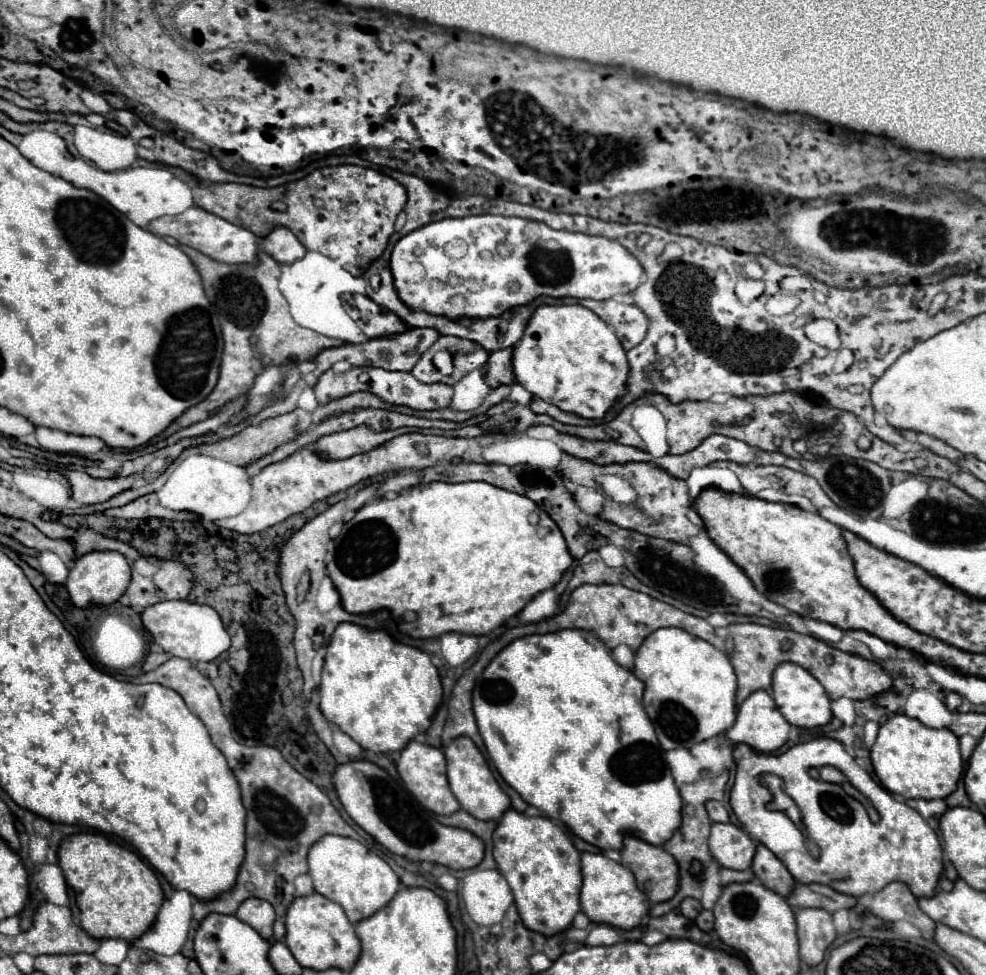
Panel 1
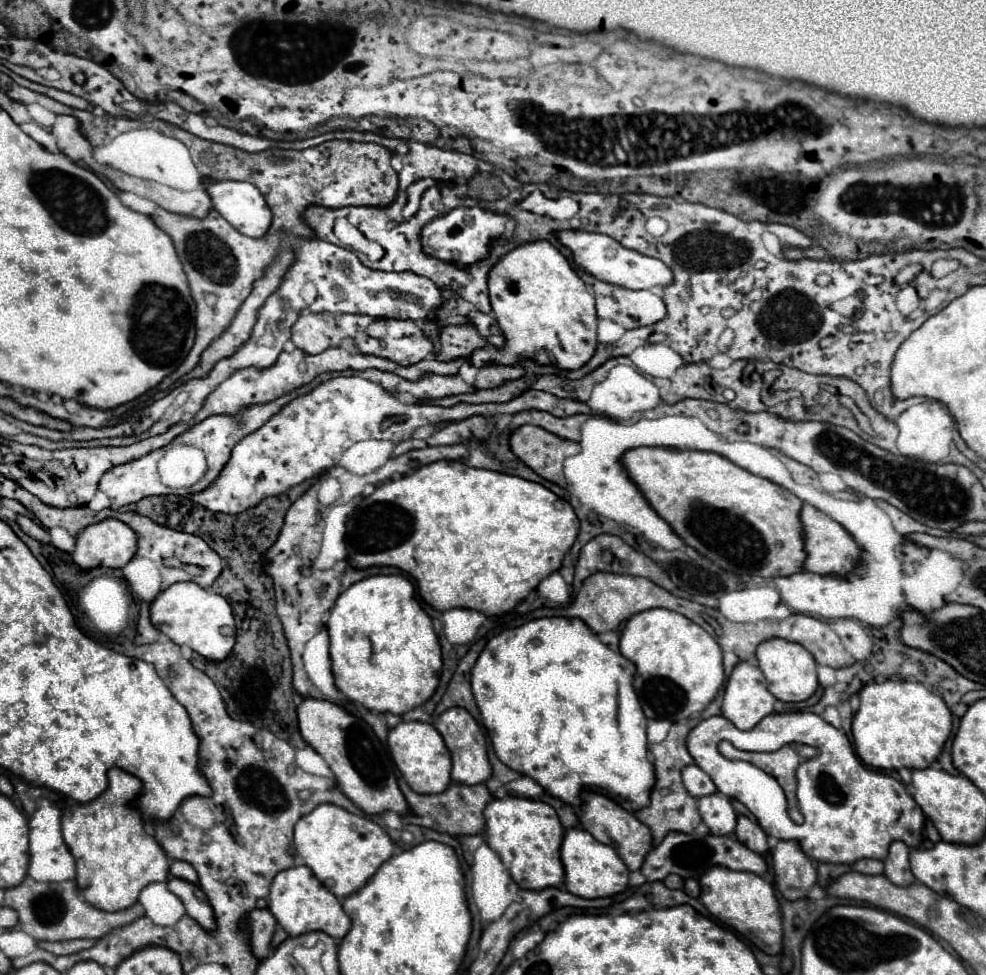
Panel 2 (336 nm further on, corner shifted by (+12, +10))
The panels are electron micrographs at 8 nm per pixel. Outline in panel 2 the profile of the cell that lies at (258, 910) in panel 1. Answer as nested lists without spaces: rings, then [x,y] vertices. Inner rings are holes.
[[[255,909],[253,913],[249,913],[247,927],[249,927],[249,933],[253,933],[251,945],[253,945],[255,957],[265,959],[269,955],[269,945],[271,945],[275,925],[277,921],[269,909]]]

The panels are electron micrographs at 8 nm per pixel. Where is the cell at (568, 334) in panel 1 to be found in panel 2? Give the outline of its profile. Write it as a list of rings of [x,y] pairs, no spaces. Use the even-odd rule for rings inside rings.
[[[547,239],[523,243],[509,253],[505,253],[489,271],[489,299],[493,307],[493,315],[505,335],[505,347],[483,347],[471,353],[469,363],[473,367],[483,367],[487,363],[515,365],[523,357],[531,357],[541,365],[555,365],[559,369],[579,369],[593,357],[597,347],[597,313],[595,299],[587,291],[583,279],[569,265],[567,257]]]

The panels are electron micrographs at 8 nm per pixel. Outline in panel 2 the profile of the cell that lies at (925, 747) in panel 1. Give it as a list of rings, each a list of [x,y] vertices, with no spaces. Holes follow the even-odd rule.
[[[917,681],[867,683],[859,691],[861,707],[855,713],[851,735],[860,760],[875,769],[925,769],[931,765],[947,737],[951,736],[951,711],[939,693]]]

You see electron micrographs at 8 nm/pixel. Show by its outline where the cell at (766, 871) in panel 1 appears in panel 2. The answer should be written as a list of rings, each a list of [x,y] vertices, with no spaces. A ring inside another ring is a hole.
[[[745,815],[737,817],[737,827],[735,827],[735,837],[747,845],[749,849],[753,849],[759,855],[767,853],[767,835],[765,831],[759,827],[759,823],[751,821]]]

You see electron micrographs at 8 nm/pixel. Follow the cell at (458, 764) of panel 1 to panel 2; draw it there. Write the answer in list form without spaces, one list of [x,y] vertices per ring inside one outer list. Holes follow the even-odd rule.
[[[451,707],[451,709],[443,711],[435,721],[435,729],[443,735],[447,747],[451,751],[451,759],[453,759],[451,779],[453,781],[465,783],[465,785],[477,785],[477,783],[483,783],[491,777],[491,765],[489,765],[489,759],[487,759],[485,737],[479,729],[479,723],[473,719],[473,715],[467,709]]]

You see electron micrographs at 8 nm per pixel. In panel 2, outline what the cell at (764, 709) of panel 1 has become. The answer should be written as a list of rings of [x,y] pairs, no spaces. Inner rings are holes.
[[[737,663],[727,685],[721,713],[737,725],[737,729],[753,729],[773,711],[777,699],[769,693],[765,677],[757,665]]]

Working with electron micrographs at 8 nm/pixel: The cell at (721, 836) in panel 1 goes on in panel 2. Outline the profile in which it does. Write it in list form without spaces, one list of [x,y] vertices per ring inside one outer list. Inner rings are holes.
[[[719,793],[701,797],[699,813],[713,835],[729,835],[737,825],[737,813],[733,811],[729,799],[721,797]]]

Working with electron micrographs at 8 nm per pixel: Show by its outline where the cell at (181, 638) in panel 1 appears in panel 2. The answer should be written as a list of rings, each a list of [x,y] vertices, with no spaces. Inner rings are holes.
[[[175,583],[151,603],[151,621],[173,643],[187,645],[209,661],[223,661],[235,645],[235,621],[225,597],[211,593],[197,583]]]

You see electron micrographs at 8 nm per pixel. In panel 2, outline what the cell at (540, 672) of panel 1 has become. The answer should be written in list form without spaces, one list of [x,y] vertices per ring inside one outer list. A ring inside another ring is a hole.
[[[543,617],[531,620],[521,627],[513,629],[513,631],[505,631],[501,635],[495,635],[493,639],[489,639],[489,643],[481,651],[477,663],[471,671],[471,687],[473,687],[477,707],[479,707],[480,721],[484,727],[487,727],[487,731],[491,735],[493,749],[495,749],[497,757],[507,767],[511,767],[513,771],[519,771],[523,775],[533,777],[545,791],[549,791],[551,795],[559,797],[561,801],[565,801],[573,807],[581,805],[581,791],[583,789],[595,789],[595,791],[603,791],[611,797],[617,797],[619,801],[623,801],[623,805],[629,805],[631,813],[635,813],[637,809],[643,809],[645,805],[649,805],[649,789],[653,787],[653,765],[647,759],[647,739],[645,739],[647,719],[641,711],[641,703],[633,687],[635,673],[635,665],[623,657],[621,653],[615,653],[605,643],[601,643],[599,637],[581,619]]]

